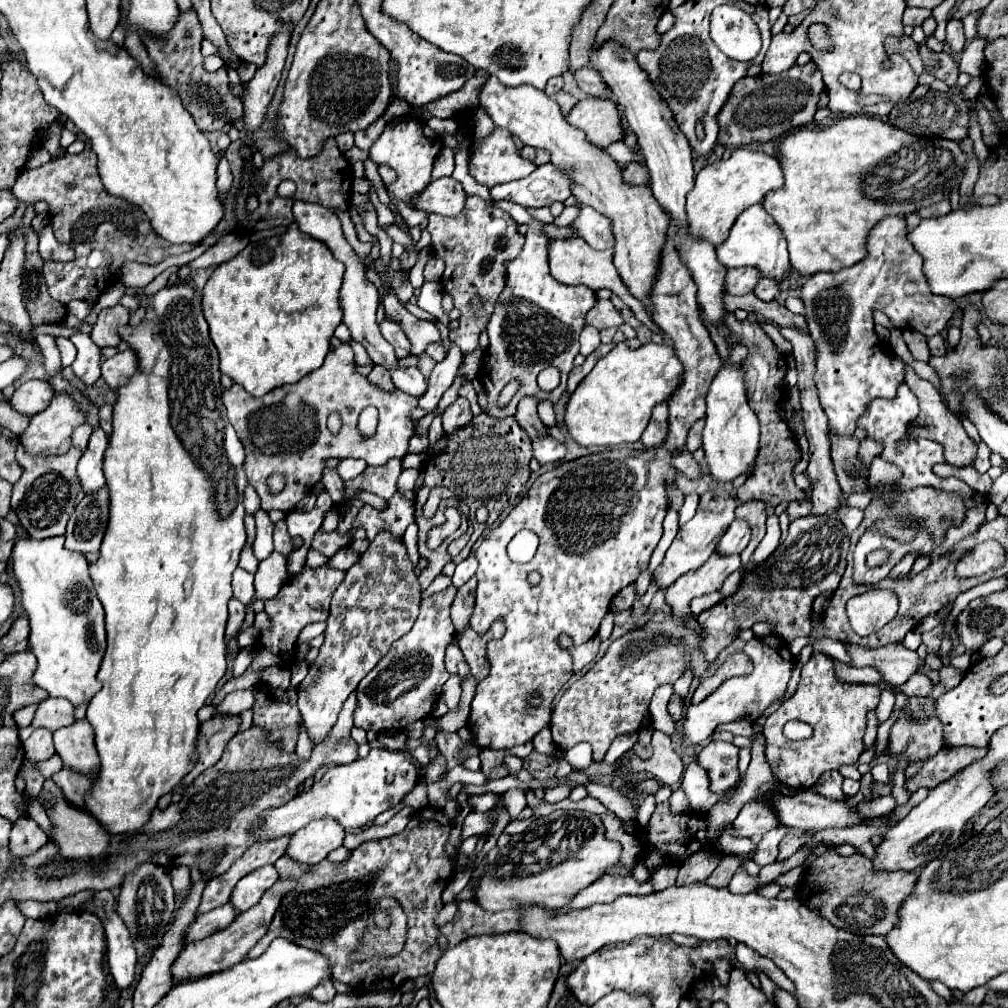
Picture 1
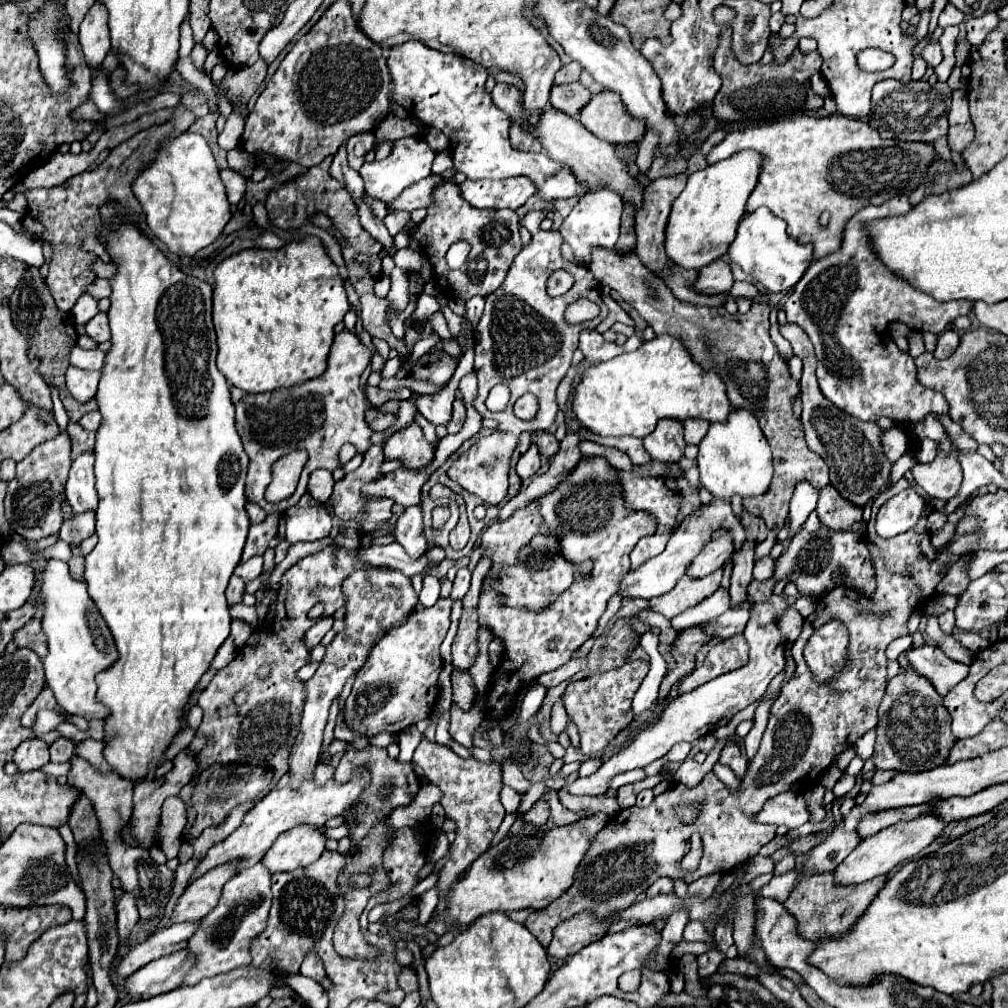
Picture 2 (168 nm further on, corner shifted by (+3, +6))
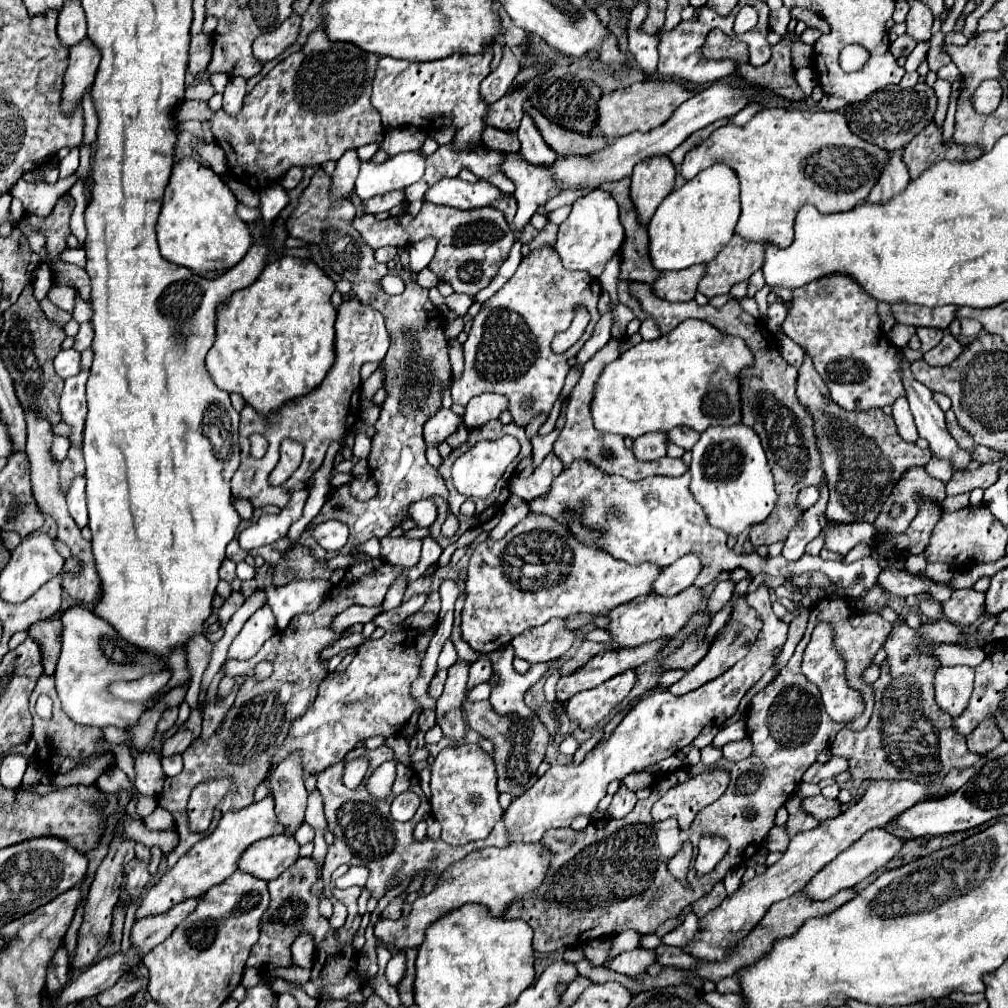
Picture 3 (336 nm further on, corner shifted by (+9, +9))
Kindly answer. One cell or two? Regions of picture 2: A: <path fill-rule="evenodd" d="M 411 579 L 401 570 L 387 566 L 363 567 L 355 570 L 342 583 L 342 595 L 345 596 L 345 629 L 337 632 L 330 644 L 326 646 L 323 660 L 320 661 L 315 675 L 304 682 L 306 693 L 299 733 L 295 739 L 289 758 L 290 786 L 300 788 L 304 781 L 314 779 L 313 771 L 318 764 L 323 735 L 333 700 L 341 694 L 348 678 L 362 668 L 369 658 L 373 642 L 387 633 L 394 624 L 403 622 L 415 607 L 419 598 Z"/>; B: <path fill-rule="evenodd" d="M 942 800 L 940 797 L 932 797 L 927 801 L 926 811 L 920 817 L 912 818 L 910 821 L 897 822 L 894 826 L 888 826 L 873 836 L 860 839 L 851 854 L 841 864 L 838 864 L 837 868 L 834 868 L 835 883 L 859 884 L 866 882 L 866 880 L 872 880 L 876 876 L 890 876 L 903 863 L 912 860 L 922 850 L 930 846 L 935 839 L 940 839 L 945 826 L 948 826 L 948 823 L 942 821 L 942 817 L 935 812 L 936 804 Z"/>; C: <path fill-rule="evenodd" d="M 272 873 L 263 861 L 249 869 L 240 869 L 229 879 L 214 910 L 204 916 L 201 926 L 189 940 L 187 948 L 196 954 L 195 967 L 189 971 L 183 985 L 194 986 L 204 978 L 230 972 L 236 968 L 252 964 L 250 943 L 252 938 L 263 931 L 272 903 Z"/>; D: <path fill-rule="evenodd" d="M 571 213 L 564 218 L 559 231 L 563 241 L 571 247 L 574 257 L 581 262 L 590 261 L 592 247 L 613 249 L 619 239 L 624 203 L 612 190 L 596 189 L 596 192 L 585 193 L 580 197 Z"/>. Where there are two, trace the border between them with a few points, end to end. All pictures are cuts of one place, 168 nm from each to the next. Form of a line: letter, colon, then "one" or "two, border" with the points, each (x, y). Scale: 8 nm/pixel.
A: one
B: one
C: one
D: one

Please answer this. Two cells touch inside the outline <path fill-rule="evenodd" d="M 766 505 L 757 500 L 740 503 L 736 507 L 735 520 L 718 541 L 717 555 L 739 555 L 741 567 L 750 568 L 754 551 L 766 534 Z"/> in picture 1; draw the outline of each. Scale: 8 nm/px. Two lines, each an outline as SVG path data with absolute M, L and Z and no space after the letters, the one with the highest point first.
M757 500L751 503L740 503L736 507L735 519L744 520L751 529L750 541L740 556L741 567L750 568L754 551L766 534L766 505Z
M733 520L730 527L718 541L715 553L717 555L740 555L750 541L751 529L744 520Z

